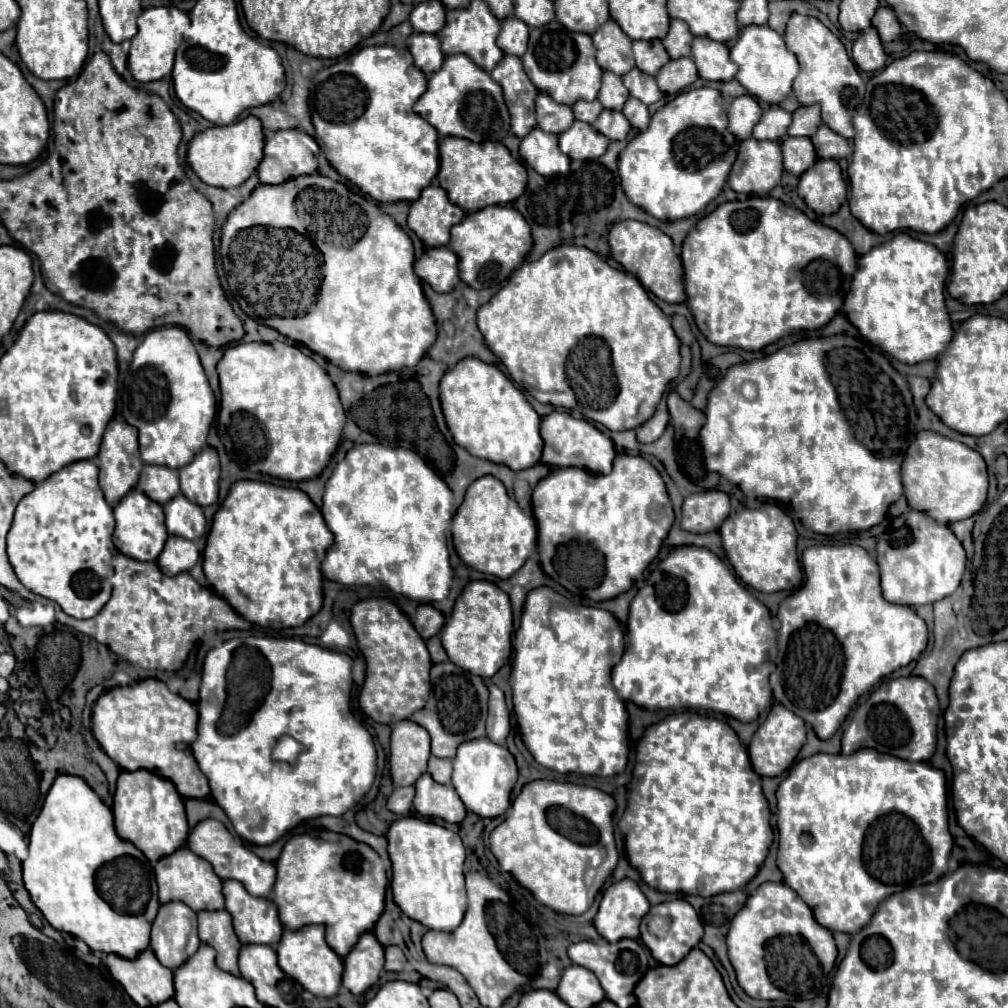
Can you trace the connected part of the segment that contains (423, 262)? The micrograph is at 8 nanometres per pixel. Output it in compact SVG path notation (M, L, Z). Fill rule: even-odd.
M432 247L414 263L414 273L434 291L448 293L458 283L458 257L448 247Z

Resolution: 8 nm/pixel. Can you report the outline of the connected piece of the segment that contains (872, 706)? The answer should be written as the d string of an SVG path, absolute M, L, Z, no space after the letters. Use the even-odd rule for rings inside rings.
M900 677L884 681L852 717L852 725L844 731L842 753L850 755L860 747L872 747L880 753L890 753L906 761L928 761L936 749L936 719L938 703L934 693L928 693L930 683L922 677Z

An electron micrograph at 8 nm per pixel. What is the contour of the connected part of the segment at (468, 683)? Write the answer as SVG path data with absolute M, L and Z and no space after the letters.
M442 661L432 665L430 671L432 677L432 697L426 701L426 707L416 711L412 715L412 721L422 725L430 737L432 737L432 755L454 759L456 747L462 741L484 737L484 723L486 723L486 701L488 701L488 689L482 681L482 677L472 675L452 661Z

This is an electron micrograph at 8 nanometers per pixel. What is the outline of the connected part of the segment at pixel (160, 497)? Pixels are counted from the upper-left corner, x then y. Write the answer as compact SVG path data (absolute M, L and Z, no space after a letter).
M144 465L136 487L152 501L164 505L166 501L170 501L170 497L176 497L180 493L178 471L164 465Z

